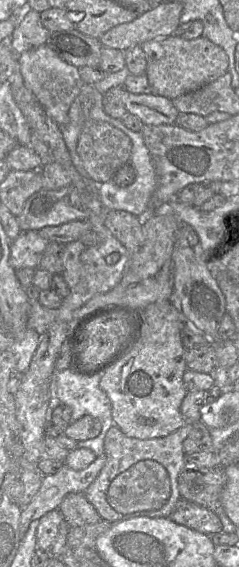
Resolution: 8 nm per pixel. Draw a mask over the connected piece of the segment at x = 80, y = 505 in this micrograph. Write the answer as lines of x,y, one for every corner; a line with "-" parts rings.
69,493
62,500
59,511
70,528
95,524
101,520
94,506
84,493

